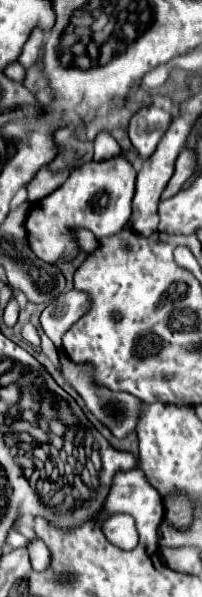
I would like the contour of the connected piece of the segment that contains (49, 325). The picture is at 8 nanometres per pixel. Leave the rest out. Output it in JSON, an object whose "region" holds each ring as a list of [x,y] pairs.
{"region":[[[70,290],[56,298],[52,304],[48,304],[40,316],[42,328],[48,334],[48,338],[54,344],[60,344],[60,338],[64,336],[64,332],[80,318],[88,312],[90,308],[90,298],[80,292],[80,290]]]}

